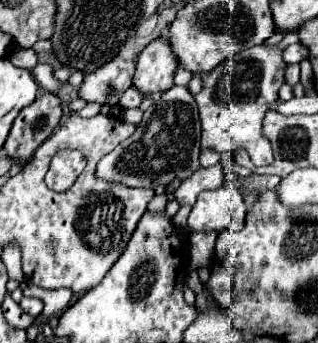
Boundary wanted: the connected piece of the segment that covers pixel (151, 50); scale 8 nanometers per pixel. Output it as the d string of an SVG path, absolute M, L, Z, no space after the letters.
M167 39L151 41L137 57L133 85L143 93L163 93L173 87L173 75L179 61Z

